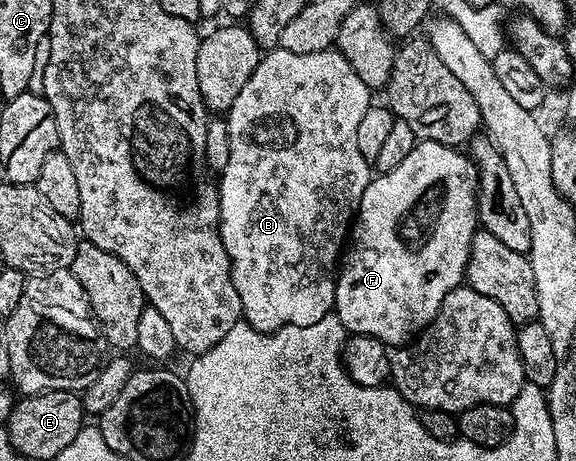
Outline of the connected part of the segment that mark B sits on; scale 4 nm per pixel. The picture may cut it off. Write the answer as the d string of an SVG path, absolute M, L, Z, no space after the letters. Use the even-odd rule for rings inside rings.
M280 46L271 48L259 59L256 70L252 70L252 78L244 82L244 90L232 102L230 111L225 117L228 122L228 138L232 142L232 150L228 153L228 166L220 174L218 186L218 209L220 220L218 229L224 242L224 250L230 259L232 282L236 286L236 294L240 294L242 319L258 332L274 332L285 324L292 326L312 326L312 322L320 322L320 318L331 315L334 307L334 286L336 269L344 252L344 241L348 229L355 219L360 202L364 198L364 190L372 179L372 164L360 154L356 147L356 129L360 127L360 118L364 118L364 110L372 103L372 90L360 82L360 74L352 70L352 66L336 50L317 52L316 54L292 54L292 50L284 50Z

